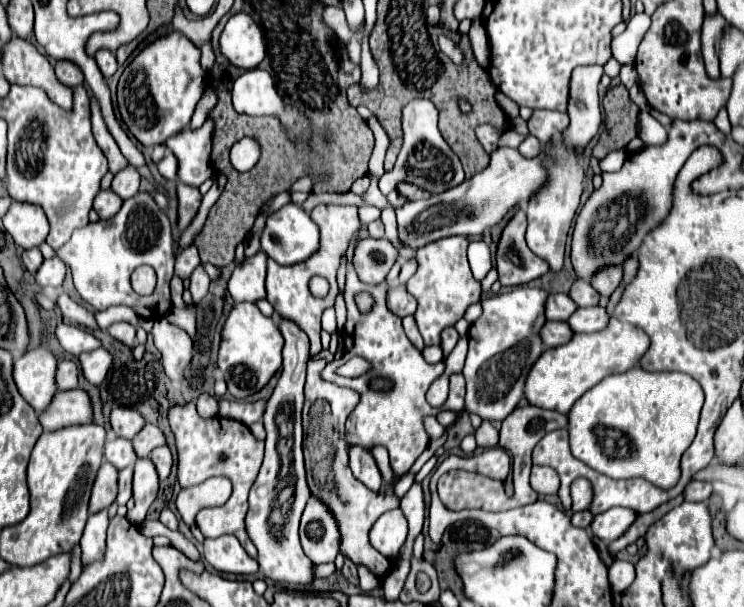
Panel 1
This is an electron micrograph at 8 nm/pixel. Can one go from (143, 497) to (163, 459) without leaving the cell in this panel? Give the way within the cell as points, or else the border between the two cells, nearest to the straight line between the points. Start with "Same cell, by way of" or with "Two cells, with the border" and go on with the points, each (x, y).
Two cells, with the border (149, 457), (150, 459), (153, 459), (154, 465), (156, 466), (156, 471), (158, 471), (159, 482)

